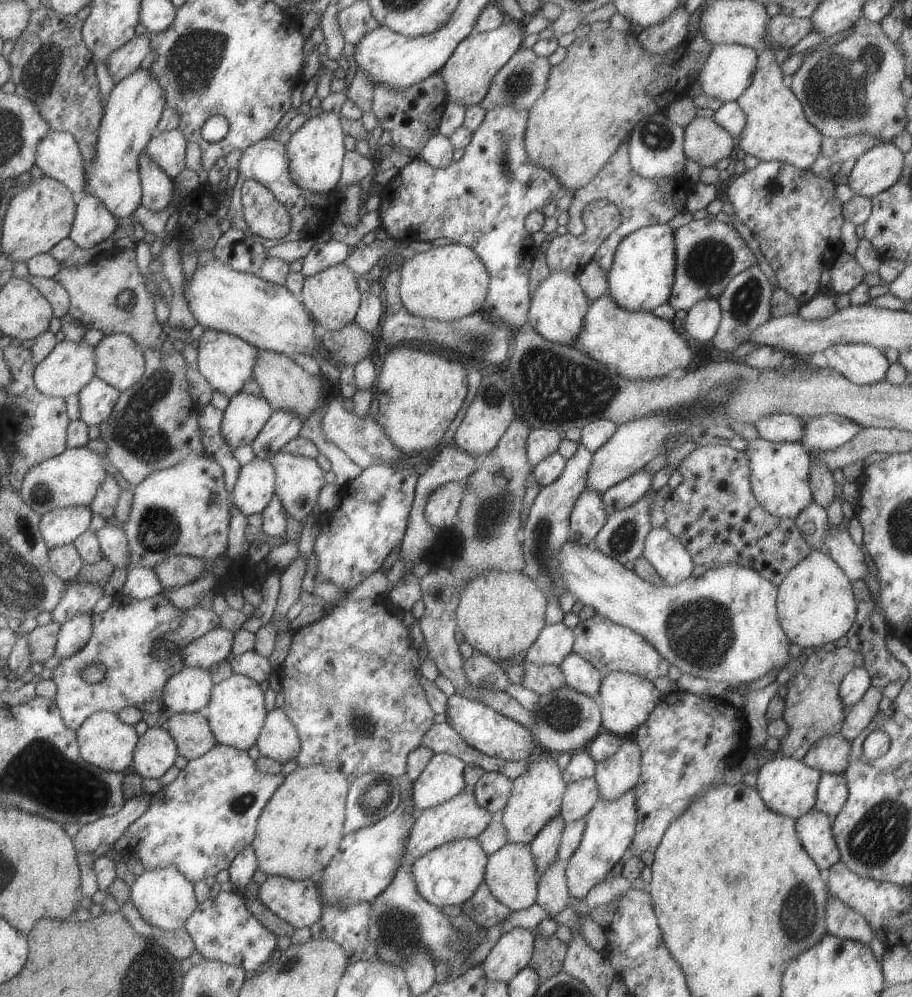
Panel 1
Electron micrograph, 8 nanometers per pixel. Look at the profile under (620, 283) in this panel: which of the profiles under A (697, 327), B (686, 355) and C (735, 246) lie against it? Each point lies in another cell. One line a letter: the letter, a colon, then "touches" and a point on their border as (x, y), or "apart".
A: apart
B: touches (624, 307)
C: touches (674, 266)

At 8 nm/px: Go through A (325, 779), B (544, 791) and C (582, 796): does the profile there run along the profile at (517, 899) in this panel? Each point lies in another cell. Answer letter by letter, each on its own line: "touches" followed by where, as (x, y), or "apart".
A: apart
B: touches (517, 842)
C: apart

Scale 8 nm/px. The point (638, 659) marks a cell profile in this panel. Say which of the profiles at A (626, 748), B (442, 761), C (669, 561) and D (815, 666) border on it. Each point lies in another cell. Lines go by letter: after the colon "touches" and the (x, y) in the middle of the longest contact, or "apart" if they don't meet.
A: apart
B: apart
C: apart
D: apart

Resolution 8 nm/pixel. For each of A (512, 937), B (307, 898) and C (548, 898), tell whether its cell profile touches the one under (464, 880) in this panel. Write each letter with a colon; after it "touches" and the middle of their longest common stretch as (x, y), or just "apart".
A: apart
B: apart
C: apart

